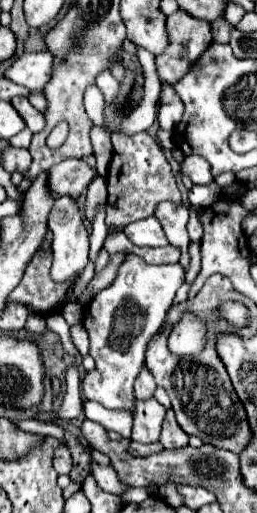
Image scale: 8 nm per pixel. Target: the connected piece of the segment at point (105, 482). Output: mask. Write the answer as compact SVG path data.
M90 460L89 465L90 472L95 476L98 486L103 491L120 496L121 492L127 490L127 486L117 480L117 474L115 474L115 470L111 468L111 466L101 468L101 466L97 466L93 460Z

